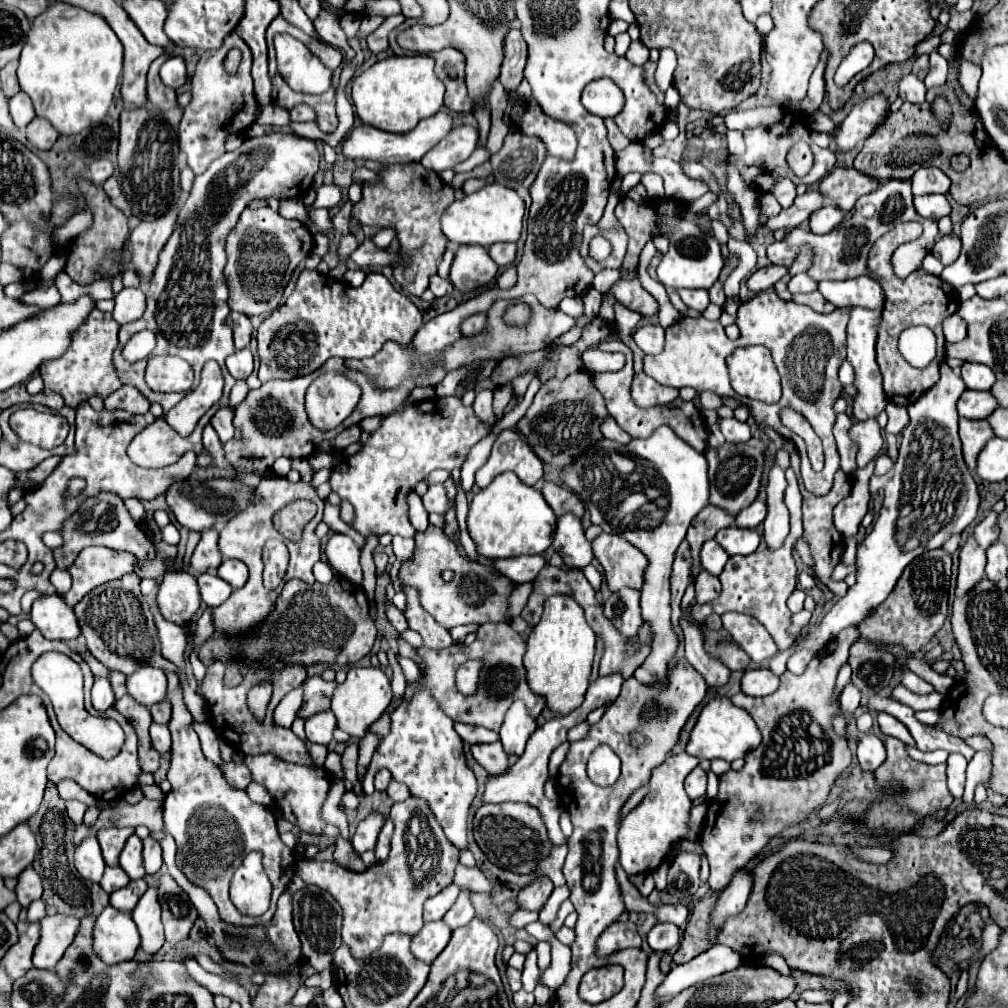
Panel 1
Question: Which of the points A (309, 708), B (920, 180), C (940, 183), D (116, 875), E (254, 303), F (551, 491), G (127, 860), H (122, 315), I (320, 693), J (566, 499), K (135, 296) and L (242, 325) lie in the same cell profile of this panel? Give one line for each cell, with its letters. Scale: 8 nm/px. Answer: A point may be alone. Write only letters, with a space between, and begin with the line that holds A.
A I
B C
D
E
F J
G
H K
L

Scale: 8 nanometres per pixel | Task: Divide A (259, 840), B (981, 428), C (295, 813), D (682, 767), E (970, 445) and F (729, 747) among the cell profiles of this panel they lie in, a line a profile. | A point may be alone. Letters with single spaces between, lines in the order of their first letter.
A
B E
C
D
F

